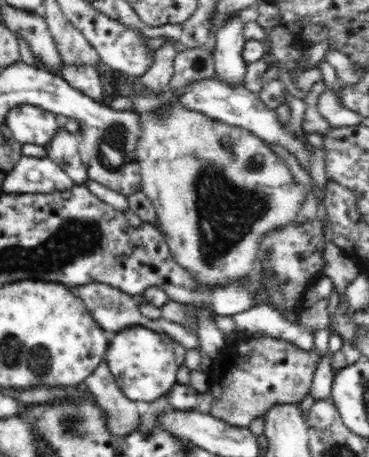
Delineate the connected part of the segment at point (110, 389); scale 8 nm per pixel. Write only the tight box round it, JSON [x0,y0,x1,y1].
[84,360,139,435]

